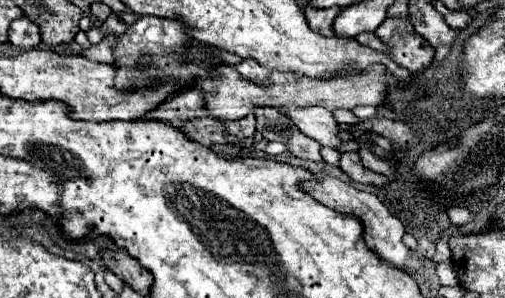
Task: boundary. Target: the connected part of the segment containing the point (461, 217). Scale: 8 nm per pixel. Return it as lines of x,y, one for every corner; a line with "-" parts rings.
448,207
448,217
454,225
464,225
464,223
474,219
474,215
464,207

